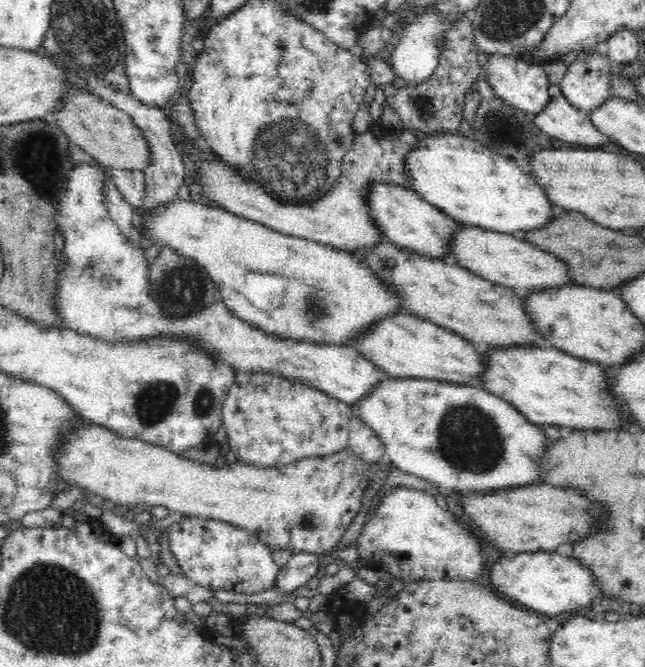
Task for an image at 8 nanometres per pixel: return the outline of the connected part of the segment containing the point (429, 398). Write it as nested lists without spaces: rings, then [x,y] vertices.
[[[388,376],[351,406],[380,437],[387,461],[437,484],[444,493],[484,494],[542,478],[538,458],[550,439],[515,406],[480,386]]]

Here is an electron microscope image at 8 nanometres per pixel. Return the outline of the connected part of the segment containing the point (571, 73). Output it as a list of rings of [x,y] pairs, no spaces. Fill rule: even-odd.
[[[596,51],[594,56],[580,56],[570,64],[559,87],[571,106],[592,112],[609,99],[613,64],[608,64],[604,54]]]

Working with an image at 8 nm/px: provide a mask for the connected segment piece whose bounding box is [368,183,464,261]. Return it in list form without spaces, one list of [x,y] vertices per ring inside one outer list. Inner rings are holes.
[[[375,183],[368,196],[368,205],[370,205],[370,215],[374,223],[380,227],[382,236],[396,246],[413,250],[416,254],[428,258],[447,261],[450,238],[464,225],[448,217],[426,199],[419,197],[414,190],[404,189],[397,185]]]

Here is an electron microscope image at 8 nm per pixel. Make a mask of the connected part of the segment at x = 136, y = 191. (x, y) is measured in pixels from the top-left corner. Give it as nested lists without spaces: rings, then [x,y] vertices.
[[[109,169],[112,183],[120,195],[135,209],[141,208],[145,198],[145,174],[142,170]]]

